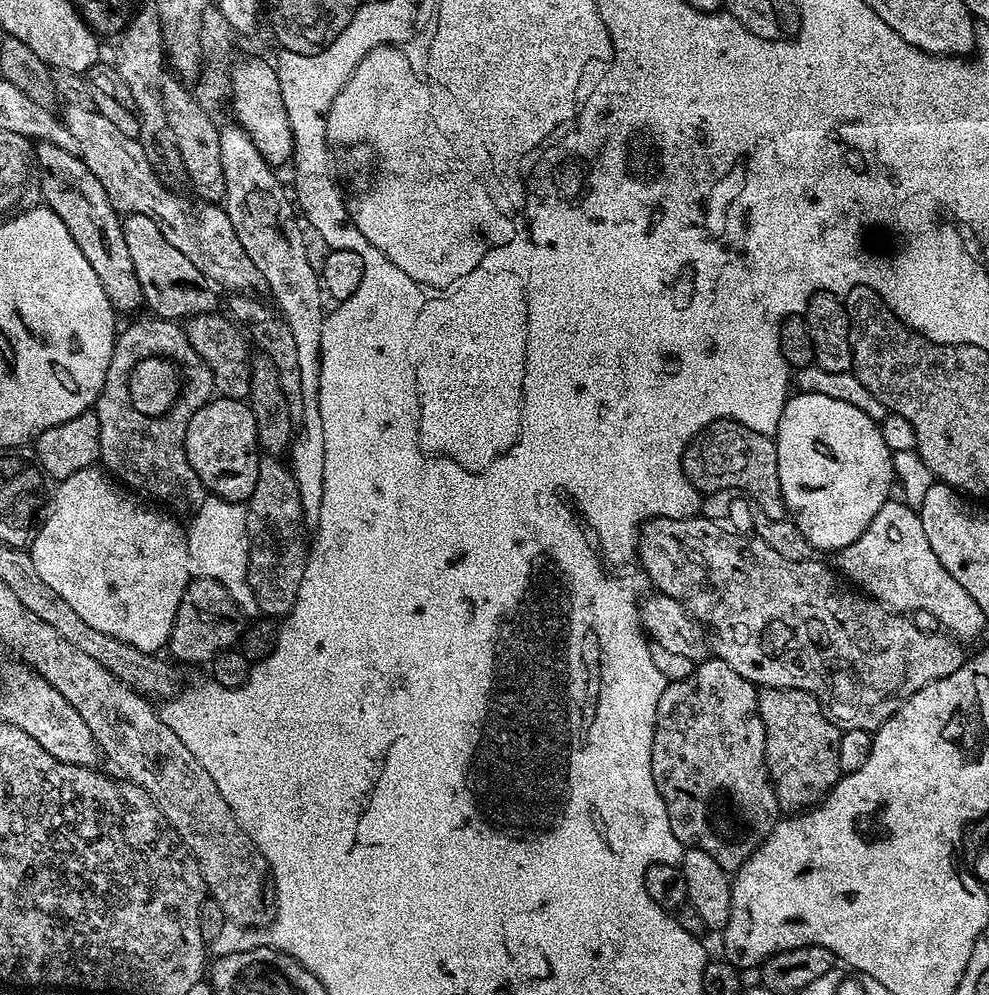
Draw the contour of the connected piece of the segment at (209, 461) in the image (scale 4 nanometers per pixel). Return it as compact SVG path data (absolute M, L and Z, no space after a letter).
M209 399L192 415L186 426L184 453L192 474L200 479L201 485L211 495L231 504L244 504L254 494L262 459L260 449L255 416L249 405L239 400Z

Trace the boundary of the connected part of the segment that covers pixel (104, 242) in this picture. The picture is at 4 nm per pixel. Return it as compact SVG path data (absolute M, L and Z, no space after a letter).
M40 142L35 145L34 155L42 169L40 172L40 194L43 203L51 208L54 214L58 214L58 218L62 218L70 238L82 252L94 274L100 272L100 268L128 268L130 250L126 250L126 238L121 217L112 208L107 200L106 191L84 164L83 159L75 151L72 151L73 153L68 151L72 150L56 142Z

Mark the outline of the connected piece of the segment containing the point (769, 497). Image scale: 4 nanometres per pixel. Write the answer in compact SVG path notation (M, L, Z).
M713 420L701 427L684 450L684 475L701 493L715 494L735 490L754 501L766 518L785 519L784 499L780 496L776 441L733 420Z

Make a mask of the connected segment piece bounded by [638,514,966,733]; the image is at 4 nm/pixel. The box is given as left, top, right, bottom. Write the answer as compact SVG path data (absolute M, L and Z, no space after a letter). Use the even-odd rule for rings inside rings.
M703 514L683 516L677 520L662 516L647 521L638 532L638 564L640 560L645 574L648 575L649 582L657 588L655 591L659 595L669 596L678 601L691 619L698 621L701 626L707 629L710 633L711 643L714 645L715 659L726 662L726 666L730 666L730 670L734 670L734 674L742 674L742 678L746 678L750 683L760 688L793 688L809 692L841 729L857 728L875 733L876 729L882 727L904 705L904 701L909 700L915 692L922 690L930 682L954 674L954 670L958 670L964 665L966 653L960 648L955 648L955 646L960 646L953 643L951 639L945 638L943 635L940 635L941 637L927 636L926 633L919 632L908 621L911 619L900 614L893 614L883 604L877 604L867 595L857 594L851 587L848 587L849 589L843 588L840 585L841 577L835 571L832 573L826 565L819 564L819 559L790 562L786 558L782 558L782 554L778 554L778 550L774 550L769 544L762 543L759 538L752 538L752 541L748 541L749 537L745 533L724 528L719 528L714 521L707 520Z

